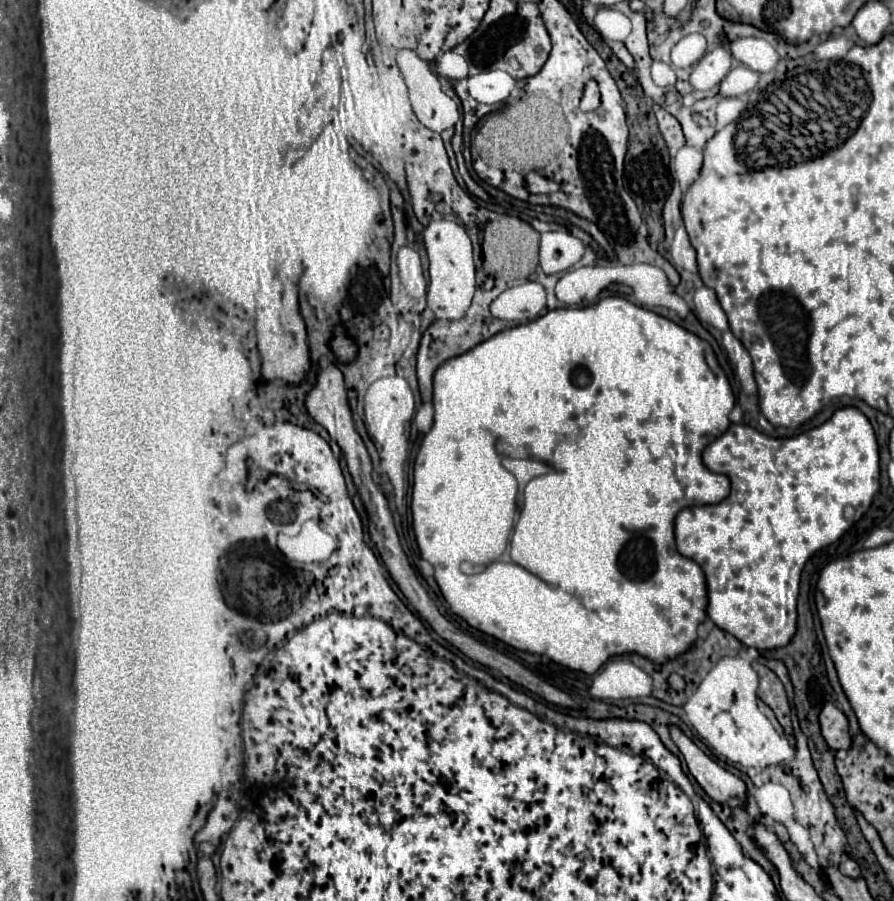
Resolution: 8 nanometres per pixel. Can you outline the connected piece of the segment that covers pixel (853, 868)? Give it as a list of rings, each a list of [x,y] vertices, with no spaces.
[[[845,859],[845,861],[841,861],[839,869],[841,869],[843,875],[847,875],[847,877],[851,877],[851,879],[859,879],[859,877],[861,877],[859,865],[857,865],[853,859]]]

